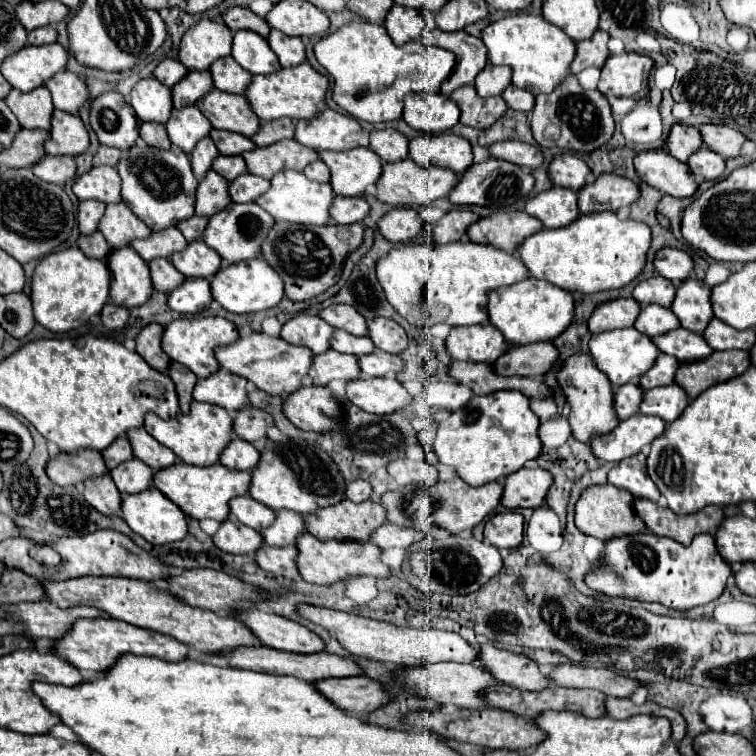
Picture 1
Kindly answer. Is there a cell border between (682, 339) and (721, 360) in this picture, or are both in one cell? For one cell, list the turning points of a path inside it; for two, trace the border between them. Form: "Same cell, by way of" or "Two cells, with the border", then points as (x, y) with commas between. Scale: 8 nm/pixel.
Two cells, with the border (681, 364), (693, 363), (696, 361), (707, 359), (710, 355), (713, 355), (713, 352), (715, 350)

